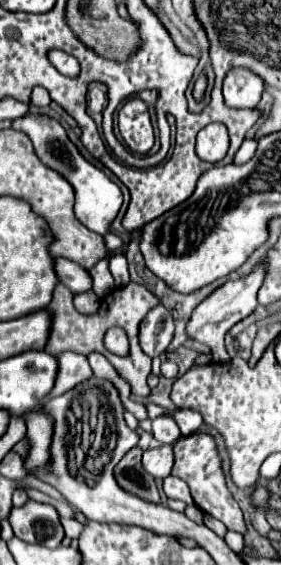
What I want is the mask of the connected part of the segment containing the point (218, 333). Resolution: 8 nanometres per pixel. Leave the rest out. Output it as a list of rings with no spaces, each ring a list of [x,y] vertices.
[[[255,267],[253,273],[249,273],[247,277],[237,279],[237,281],[233,281],[233,283],[229,283],[229,285],[217,287],[207,299],[203,299],[203,301],[195,307],[193,317],[191,317],[191,321],[187,323],[187,333],[191,335],[191,339],[201,341],[201,343],[205,343],[205,345],[211,347],[211,351],[213,351],[213,361],[217,361],[217,363],[227,363],[227,361],[229,361],[229,355],[227,355],[227,351],[223,349],[223,337],[225,337],[225,333],[227,333],[235,323],[239,323],[241,319],[249,317],[249,315],[257,309],[257,305],[259,305],[259,303],[257,303],[257,291],[259,291],[261,283],[263,283],[263,269],[261,269],[261,267]]]

